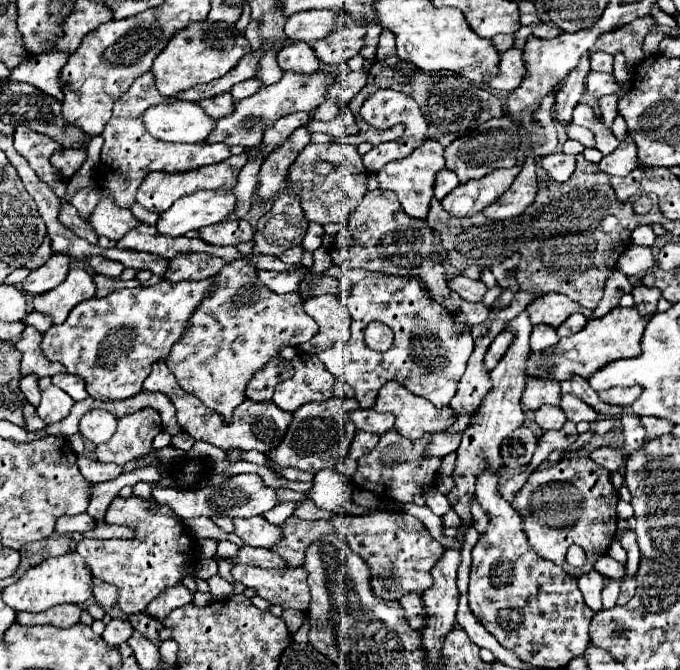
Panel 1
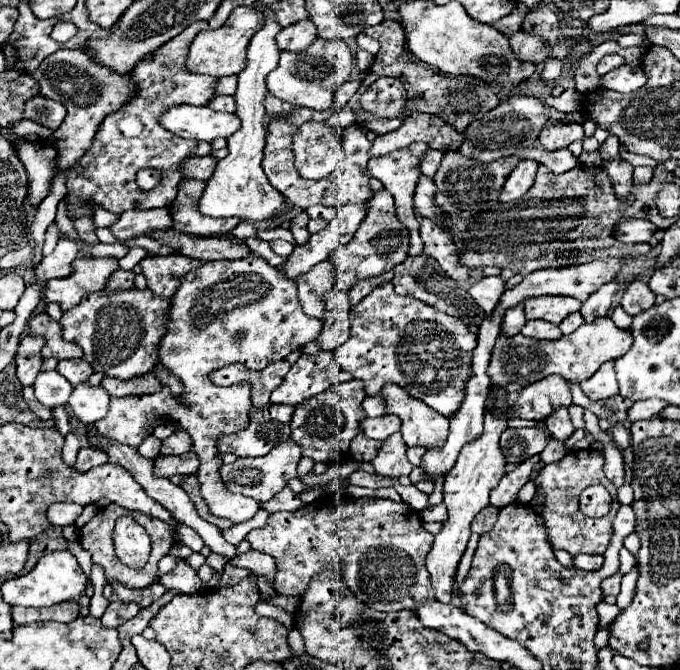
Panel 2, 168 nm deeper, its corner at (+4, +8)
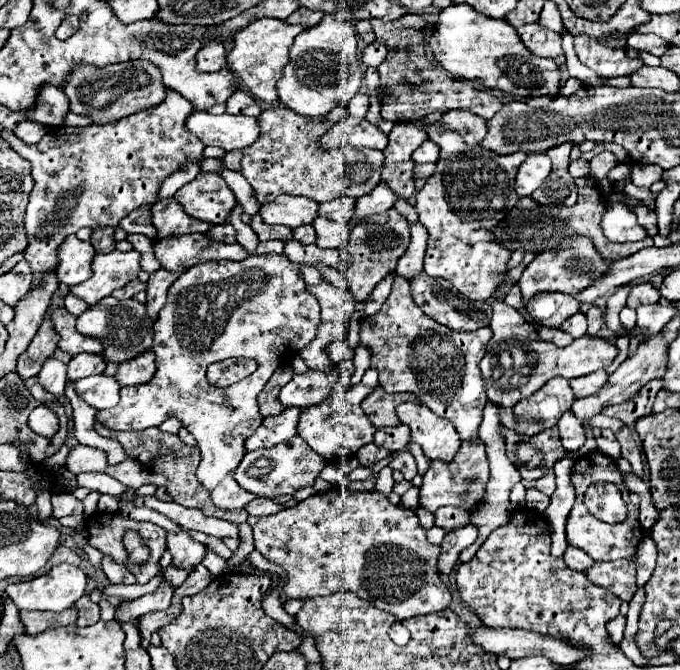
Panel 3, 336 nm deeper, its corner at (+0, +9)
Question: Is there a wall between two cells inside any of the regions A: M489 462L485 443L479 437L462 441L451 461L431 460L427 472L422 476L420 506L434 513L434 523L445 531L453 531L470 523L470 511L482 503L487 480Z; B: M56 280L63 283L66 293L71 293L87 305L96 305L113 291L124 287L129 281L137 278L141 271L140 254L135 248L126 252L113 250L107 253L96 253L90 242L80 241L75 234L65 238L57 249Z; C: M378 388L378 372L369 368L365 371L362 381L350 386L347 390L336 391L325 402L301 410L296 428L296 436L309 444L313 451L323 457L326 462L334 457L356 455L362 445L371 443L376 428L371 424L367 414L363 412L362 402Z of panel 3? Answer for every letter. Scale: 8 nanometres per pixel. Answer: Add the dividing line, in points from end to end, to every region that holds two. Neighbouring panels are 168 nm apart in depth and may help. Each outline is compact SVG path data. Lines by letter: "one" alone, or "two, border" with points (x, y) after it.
A: two, border (469, 511), (459, 506), (443, 505), (434, 513)
B: two, border (96, 253), (91, 261), (90, 275), (85, 280), (67, 288)
C: one

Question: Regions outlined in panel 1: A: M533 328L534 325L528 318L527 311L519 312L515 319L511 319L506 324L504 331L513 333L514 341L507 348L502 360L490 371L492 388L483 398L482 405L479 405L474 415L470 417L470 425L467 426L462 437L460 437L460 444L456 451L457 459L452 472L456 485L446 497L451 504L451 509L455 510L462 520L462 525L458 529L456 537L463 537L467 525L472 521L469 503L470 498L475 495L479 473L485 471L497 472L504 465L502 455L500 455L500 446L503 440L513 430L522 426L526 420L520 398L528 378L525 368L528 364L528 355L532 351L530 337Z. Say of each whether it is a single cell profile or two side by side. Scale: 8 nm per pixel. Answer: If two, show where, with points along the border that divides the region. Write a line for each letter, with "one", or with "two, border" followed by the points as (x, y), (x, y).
A: one

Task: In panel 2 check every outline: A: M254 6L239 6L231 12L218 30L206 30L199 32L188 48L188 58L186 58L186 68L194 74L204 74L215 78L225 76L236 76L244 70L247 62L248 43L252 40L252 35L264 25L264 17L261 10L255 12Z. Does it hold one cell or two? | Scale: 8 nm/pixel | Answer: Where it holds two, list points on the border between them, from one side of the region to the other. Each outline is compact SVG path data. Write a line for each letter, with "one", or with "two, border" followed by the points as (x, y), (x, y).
A: one

